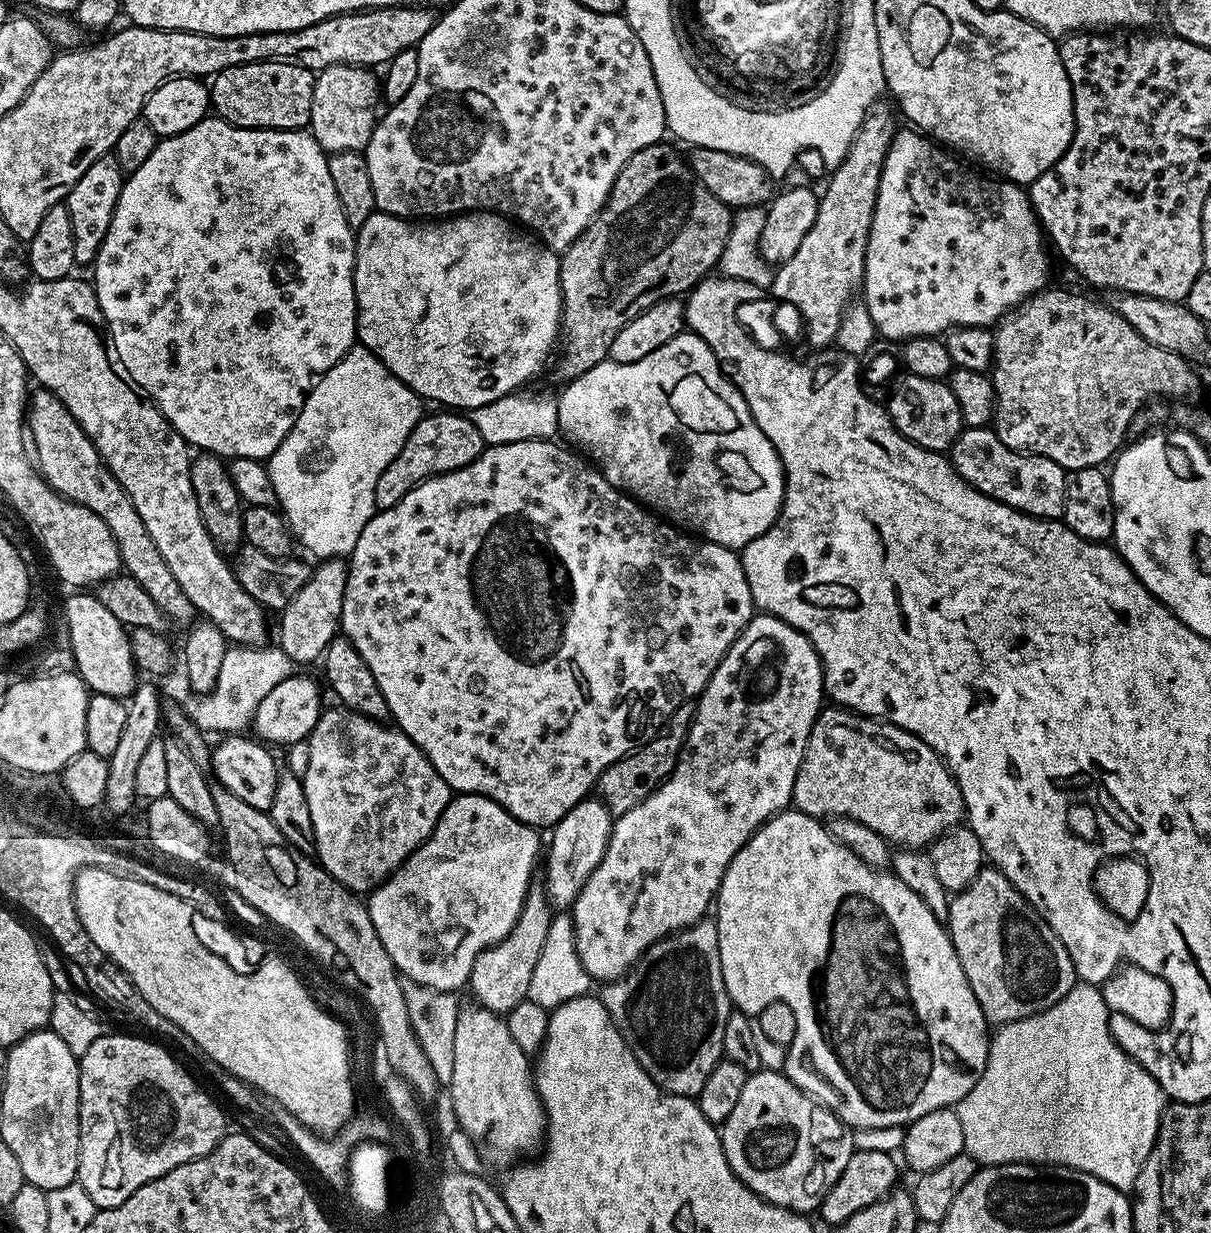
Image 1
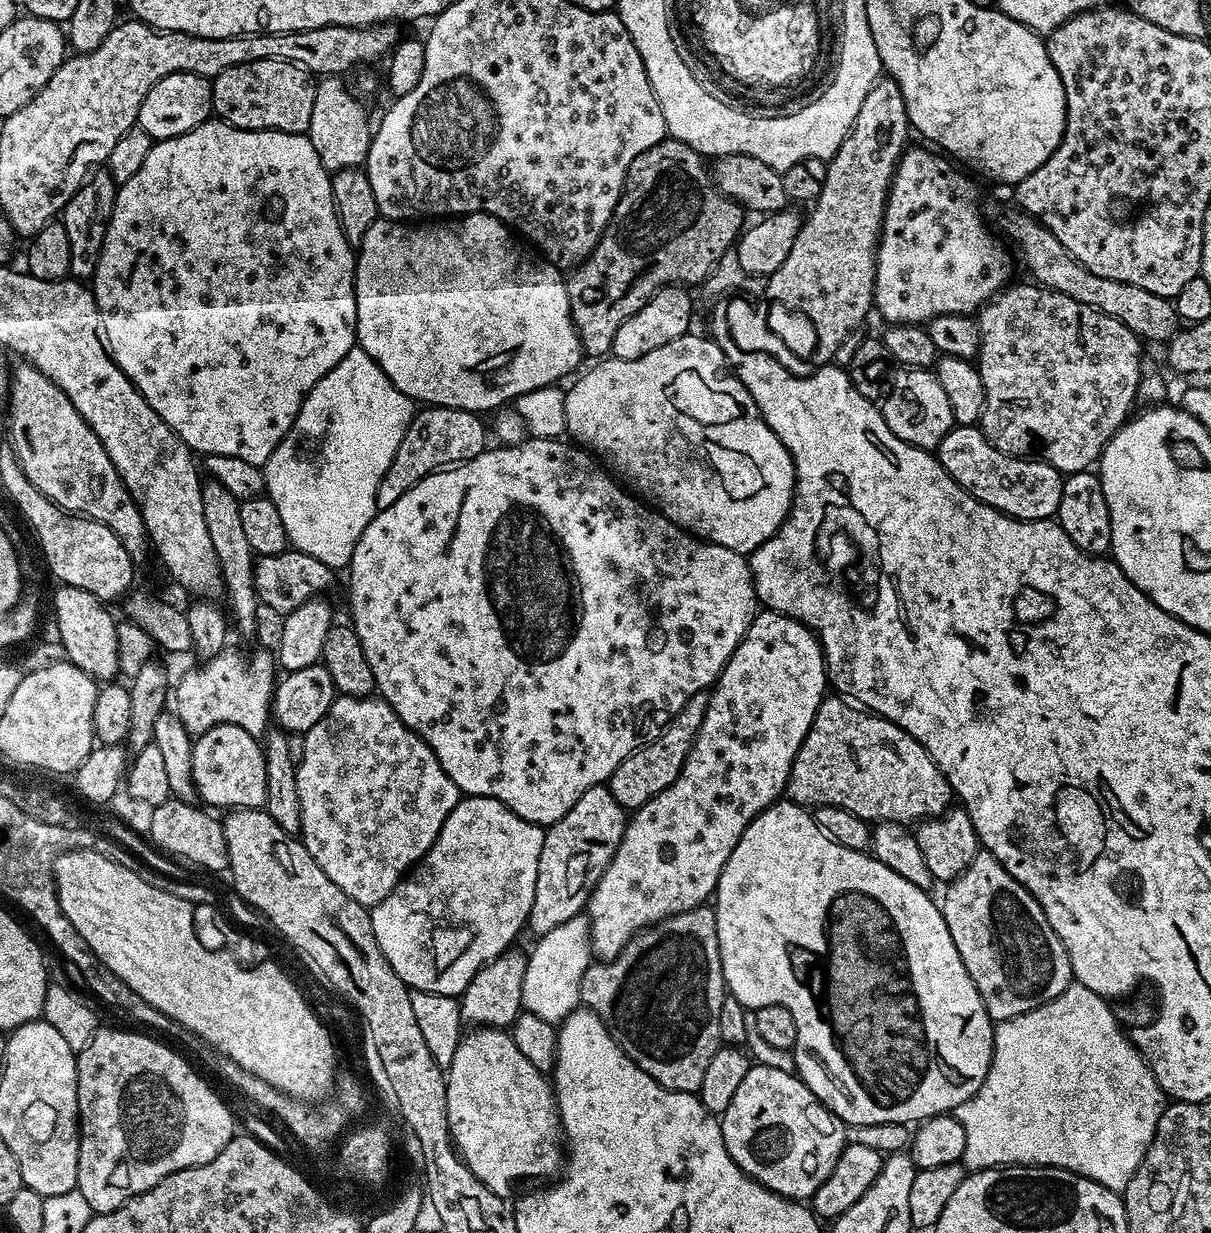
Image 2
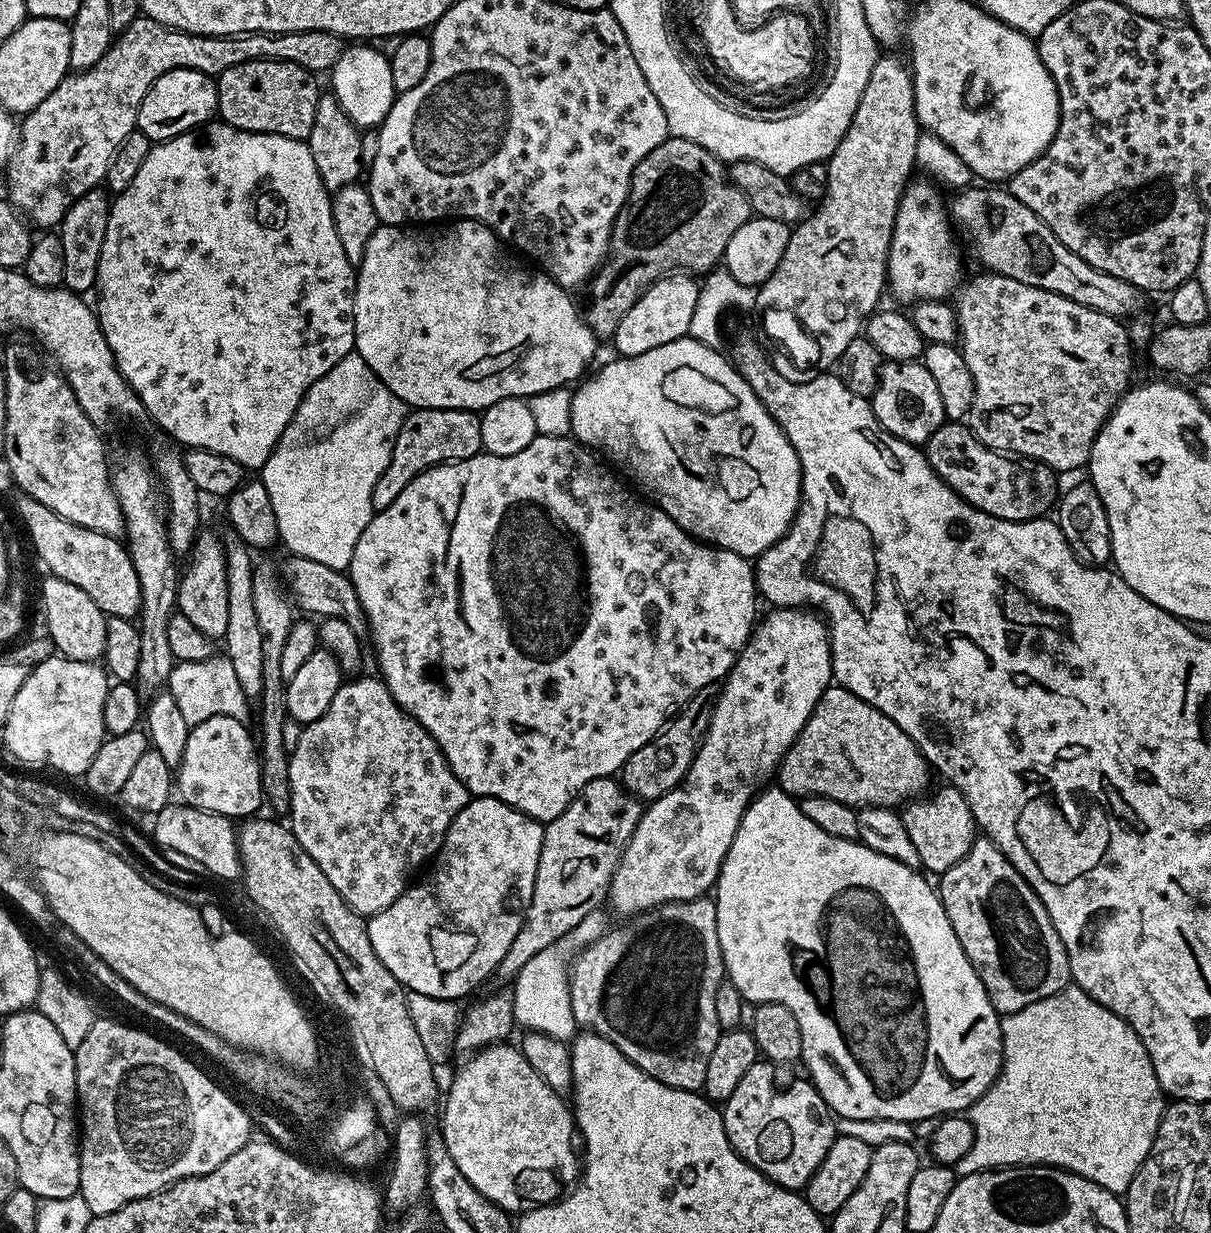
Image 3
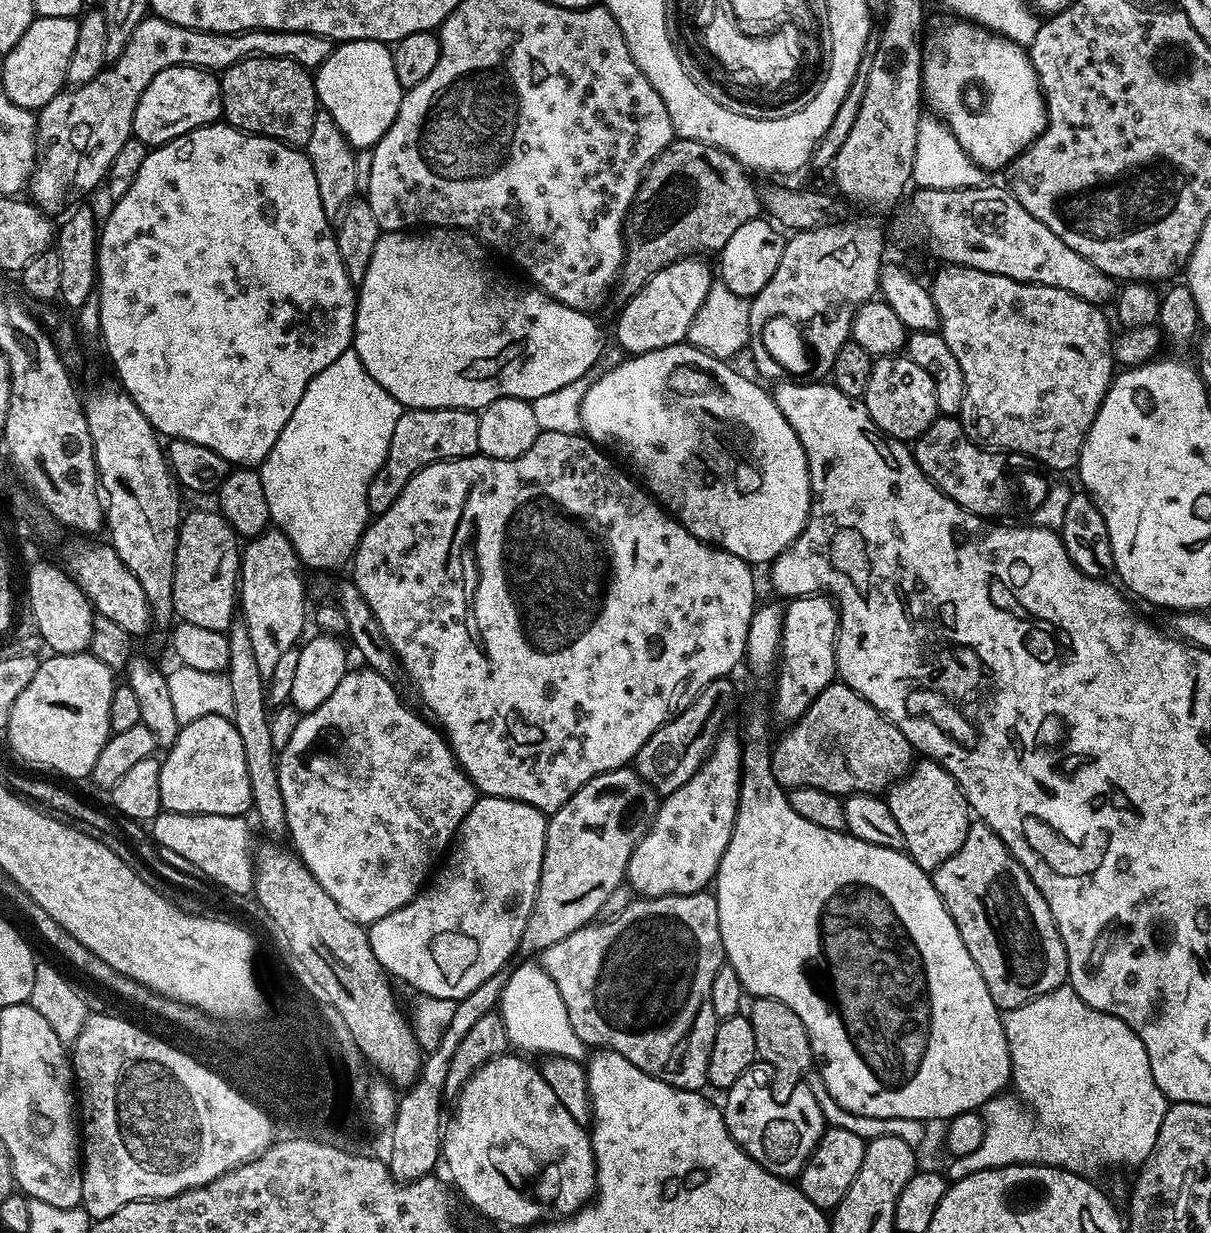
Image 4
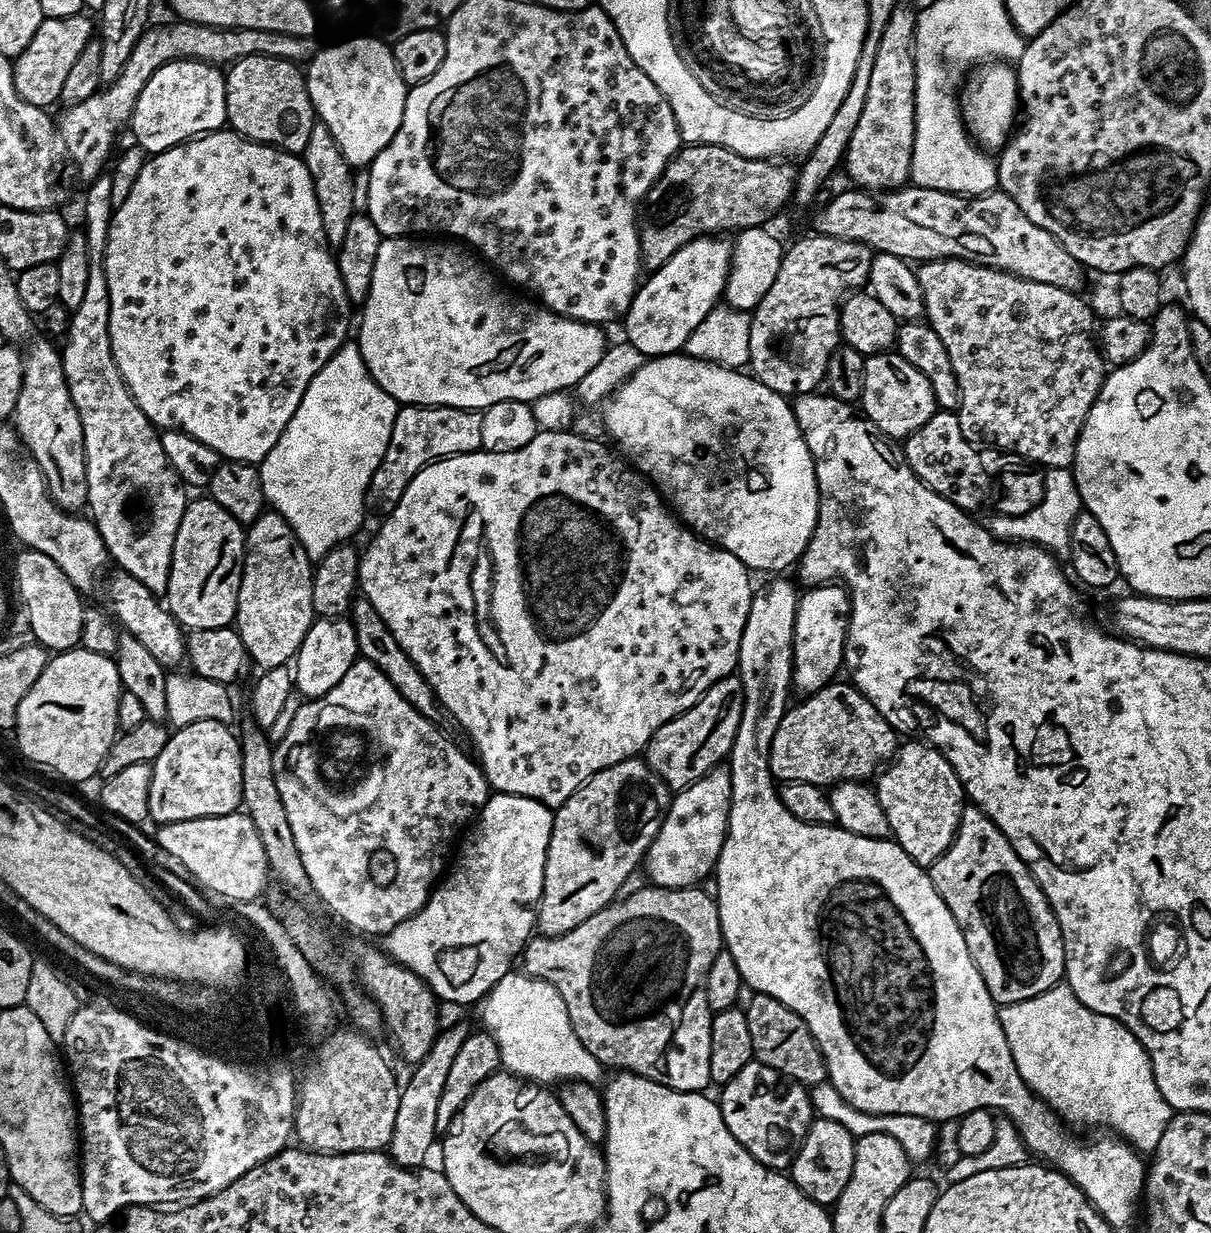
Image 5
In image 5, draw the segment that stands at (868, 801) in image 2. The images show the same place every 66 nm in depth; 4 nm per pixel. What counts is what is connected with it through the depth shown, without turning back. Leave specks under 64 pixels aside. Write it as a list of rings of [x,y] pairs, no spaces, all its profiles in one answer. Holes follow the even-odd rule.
[[[833,682],[811,693],[784,713],[774,742],[770,742],[768,768],[780,782],[810,782],[831,786],[842,780],[867,781],[896,755],[898,733],[851,683]]]

